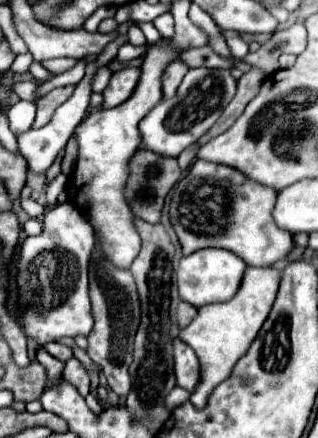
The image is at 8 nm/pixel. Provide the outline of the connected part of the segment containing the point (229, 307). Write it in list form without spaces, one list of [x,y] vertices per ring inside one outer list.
[[[248,267],[246,275],[242,277],[242,287],[238,289],[238,295],[234,295],[234,299],[198,309],[196,319],[180,331],[180,339],[196,351],[202,367],[202,381],[198,389],[194,389],[194,393],[190,395],[190,401],[194,407],[206,407],[210,391],[214,391],[214,387],[230,375],[234,363],[248,351],[250,343],[254,341],[264,319],[270,313],[270,307],[276,299],[278,283],[280,283],[278,269]]]

